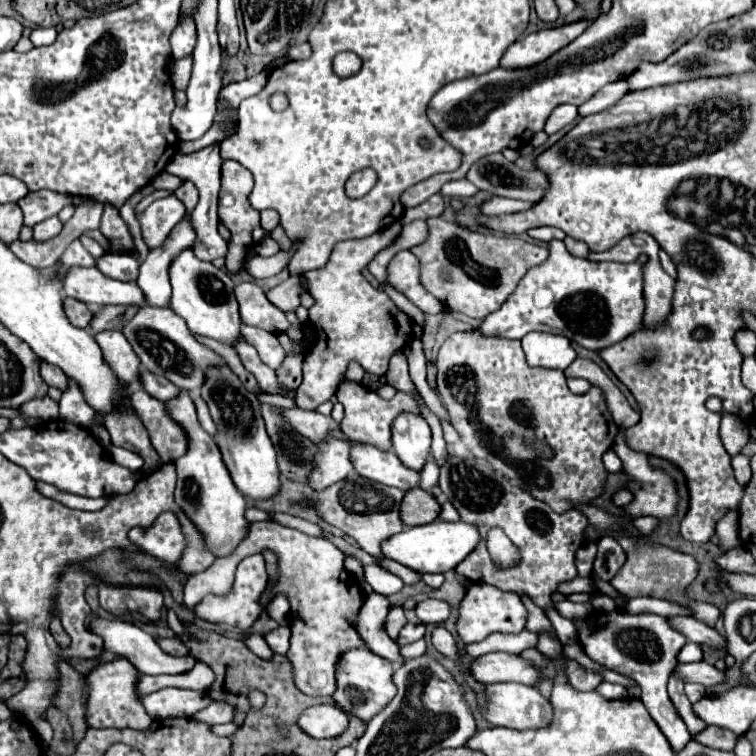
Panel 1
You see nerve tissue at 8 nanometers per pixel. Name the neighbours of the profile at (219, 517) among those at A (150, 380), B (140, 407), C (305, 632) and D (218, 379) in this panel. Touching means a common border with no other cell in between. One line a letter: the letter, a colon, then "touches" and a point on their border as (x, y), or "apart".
A: touches (174, 399)
B: touches (182, 427)
C: touches (238, 545)
D: touches (226, 468)

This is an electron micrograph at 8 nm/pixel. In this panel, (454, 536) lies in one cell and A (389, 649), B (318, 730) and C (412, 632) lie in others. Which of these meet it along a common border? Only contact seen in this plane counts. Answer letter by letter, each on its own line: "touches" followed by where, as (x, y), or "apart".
A: apart
B: apart
C: apart

